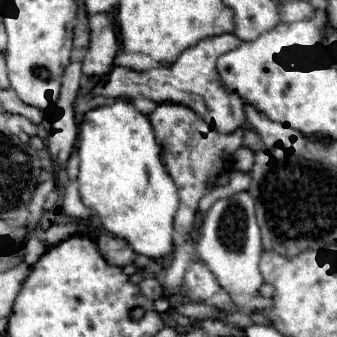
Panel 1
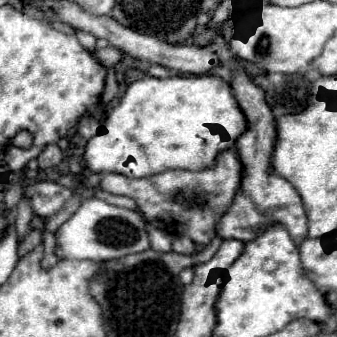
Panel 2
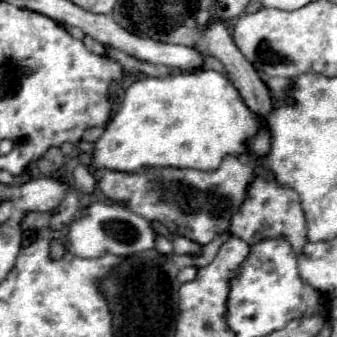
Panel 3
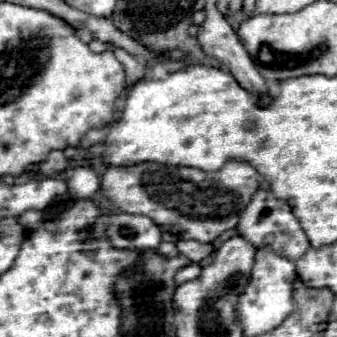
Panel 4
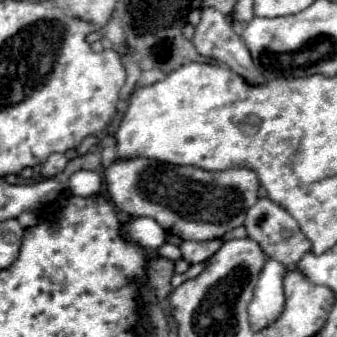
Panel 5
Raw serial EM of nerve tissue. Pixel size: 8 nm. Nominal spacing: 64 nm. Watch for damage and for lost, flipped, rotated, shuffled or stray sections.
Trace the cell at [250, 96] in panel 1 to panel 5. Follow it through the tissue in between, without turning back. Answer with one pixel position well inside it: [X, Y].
[269, 299]

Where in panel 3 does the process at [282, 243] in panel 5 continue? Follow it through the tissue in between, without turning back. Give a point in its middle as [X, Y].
[271, 210]

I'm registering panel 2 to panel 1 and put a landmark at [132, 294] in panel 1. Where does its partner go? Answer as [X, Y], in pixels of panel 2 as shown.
[42, 134]

